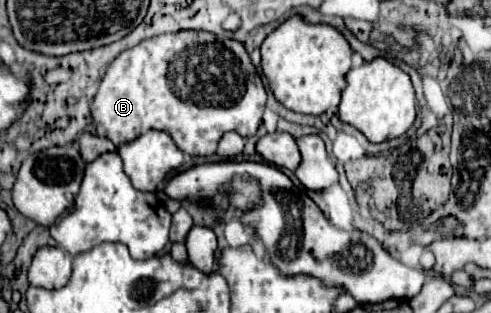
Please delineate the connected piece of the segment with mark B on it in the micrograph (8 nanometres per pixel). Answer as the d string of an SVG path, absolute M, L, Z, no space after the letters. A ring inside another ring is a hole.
M178 31L178 33L164 33L164 35L156 35L150 39L144 39L140 45L124 51L120 57L116 57L110 65L108 71L100 83L98 93L92 99L90 111L92 111L92 119L96 125L96 133L98 137L106 137L110 139L114 145L120 145L124 141L132 141L138 135L150 131L150 129L158 129L158 131L166 131L172 141L176 143L176 147L188 155L212 155L218 147L218 141L224 133L228 131L236 131L242 137L252 137L256 135L260 123L262 123L262 113L264 113L264 105L266 105L266 89L262 85L262 79L258 77L244 45L236 39L228 39L228 37L218 37L206 31ZM170 67L228 67L228 101L226 101L226 87L214 83L206 83L210 85L206 91L210 91L210 97L218 97L218 107L206 107L206 105L194 105L188 101L180 101L174 95L172 89L172 77L170 77Z

